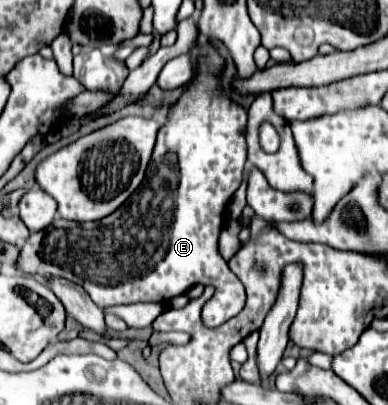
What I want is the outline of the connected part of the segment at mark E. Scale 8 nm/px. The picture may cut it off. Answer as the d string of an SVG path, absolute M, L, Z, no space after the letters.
M197 41L197 45L191 49L191 55L195 59L197 71L191 85L169 107L167 119L157 133L157 143L145 179L137 191L123 203L121 209L101 221L77 223L57 217L49 229L31 233L31 237L21 247L21 257L17 261L17 267L25 275L61 275L73 283L79 283L101 309L139 301L167 303L171 297L183 295L191 285L213 285L215 293L201 312L203 323L209 328L225 323L245 307L245 287L221 257L219 235L227 221L229 201L243 181L247 143L241 135L241 129L247 125L247 111L243 105L233 101L227 87L221 85L225 59L219 55L213 43Z

